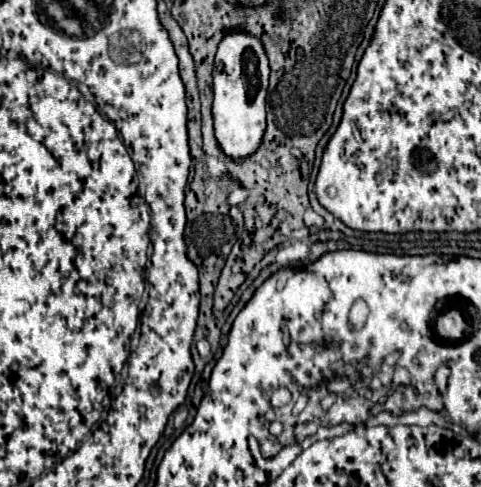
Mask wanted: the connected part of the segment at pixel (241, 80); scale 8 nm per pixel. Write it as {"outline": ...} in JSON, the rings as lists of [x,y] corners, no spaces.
{"outline":[[[230,32],[222,38],[214,66],[214,136],[232,160],[252,156],[266,132],[266,96],[268,96],[268,58],[260,40],[248,32]]]}

